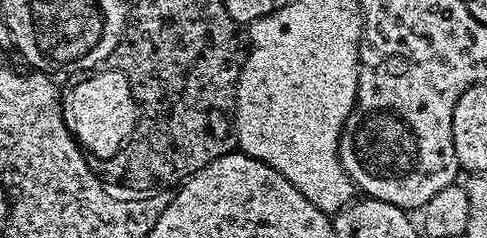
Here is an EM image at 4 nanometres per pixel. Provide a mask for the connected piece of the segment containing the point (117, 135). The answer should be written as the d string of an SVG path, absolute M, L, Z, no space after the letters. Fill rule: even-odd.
M115 68L101 69L83 77L70 93L63 95L62 117L70 135L100 160L110 159L123 147L138 121L138 108L128 78Z

